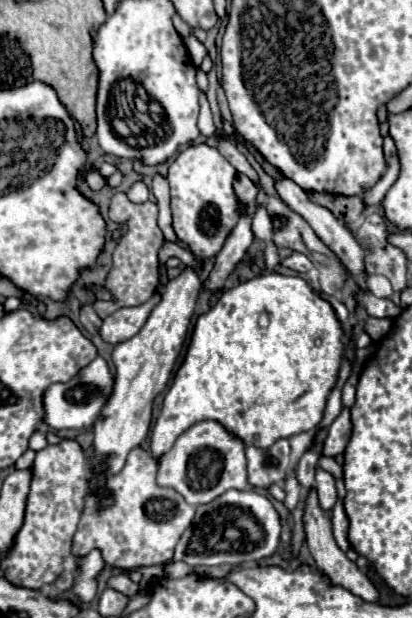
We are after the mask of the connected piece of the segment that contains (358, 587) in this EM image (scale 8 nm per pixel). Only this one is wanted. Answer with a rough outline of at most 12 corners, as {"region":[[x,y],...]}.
{"region":[[311,488],[303,528],[317,568],[367,602],[379,592],[333,538]]}

